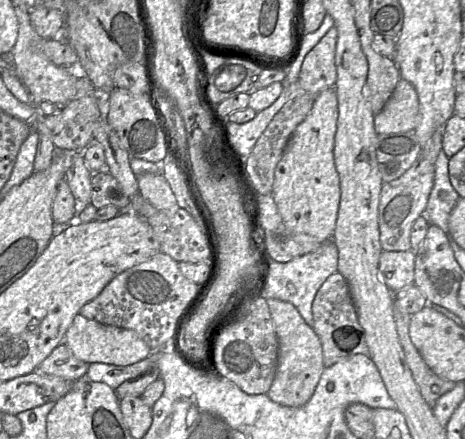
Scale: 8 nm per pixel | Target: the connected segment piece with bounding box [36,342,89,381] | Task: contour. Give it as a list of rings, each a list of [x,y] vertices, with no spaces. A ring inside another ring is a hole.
[[[61,342],[38,366],[38,372],[65,380],[76,381],[86,377],[89,364],[77,359],[69,347]]]

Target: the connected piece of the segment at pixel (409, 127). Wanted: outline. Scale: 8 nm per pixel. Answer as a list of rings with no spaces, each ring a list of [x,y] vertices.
[[[400,78],[391,97],[374,117],[376,133],[391,134],[414,131],[419,123],[419,101],[414,86]]]

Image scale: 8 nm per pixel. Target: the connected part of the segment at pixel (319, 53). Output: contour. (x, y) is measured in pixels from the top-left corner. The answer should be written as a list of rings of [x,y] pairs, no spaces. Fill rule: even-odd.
[[[333,26],[306,55],[301,65],[298,82],[313,97],[328,88],[335,87],[337,37],[337,29]]]

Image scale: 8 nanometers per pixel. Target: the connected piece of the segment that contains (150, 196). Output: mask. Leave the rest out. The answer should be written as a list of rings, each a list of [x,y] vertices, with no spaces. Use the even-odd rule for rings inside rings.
[[[145,173],[137,177],[142,197],[158,210],[178,210],[175,196],[163,174]]]

